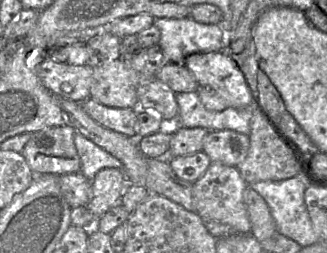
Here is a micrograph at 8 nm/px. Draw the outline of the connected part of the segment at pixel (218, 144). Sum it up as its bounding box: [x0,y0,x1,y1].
[203,130,250,167]

